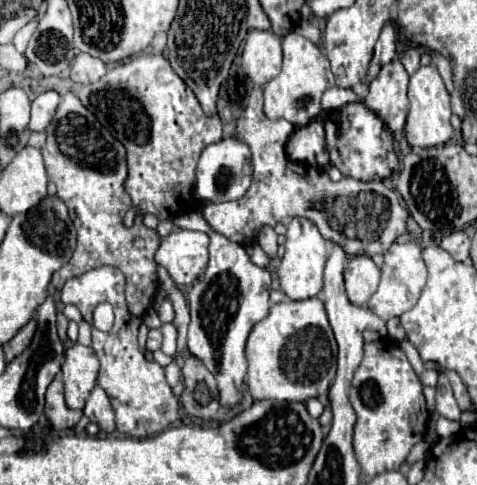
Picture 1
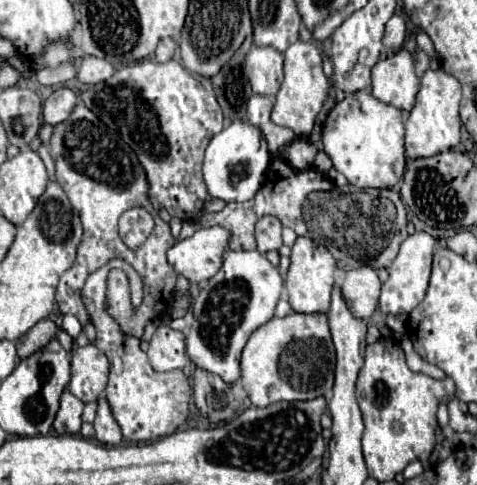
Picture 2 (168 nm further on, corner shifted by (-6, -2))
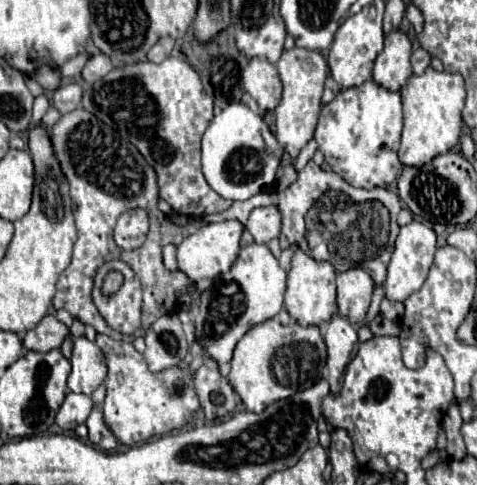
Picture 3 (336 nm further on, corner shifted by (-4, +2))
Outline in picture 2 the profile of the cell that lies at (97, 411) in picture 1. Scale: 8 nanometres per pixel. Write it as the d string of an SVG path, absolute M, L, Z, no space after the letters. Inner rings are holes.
M105 397L97 399L97 417L95 417L95 437L105 445L121 445L121 427L115 421L111 407Z

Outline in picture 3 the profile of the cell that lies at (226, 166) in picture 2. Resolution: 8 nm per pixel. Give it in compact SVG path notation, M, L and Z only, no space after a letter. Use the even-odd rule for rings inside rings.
M229 103L223 113L217 113L201 141L203 175L213 191L231 201L249 199L273 185L281 155L283 151L263 117L251 111L245 103Z

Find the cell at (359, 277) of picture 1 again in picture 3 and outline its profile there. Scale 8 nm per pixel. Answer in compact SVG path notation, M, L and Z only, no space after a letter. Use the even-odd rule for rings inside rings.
M361 267L337 275L339 315L349 323L363 323L373 295L373 279Z

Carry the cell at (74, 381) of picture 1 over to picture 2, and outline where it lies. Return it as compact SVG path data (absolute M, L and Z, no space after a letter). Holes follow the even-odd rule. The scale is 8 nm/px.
M95 345L71 351L71 381L67 389L83 403L97 401L105 391L109 375L109 359Z

